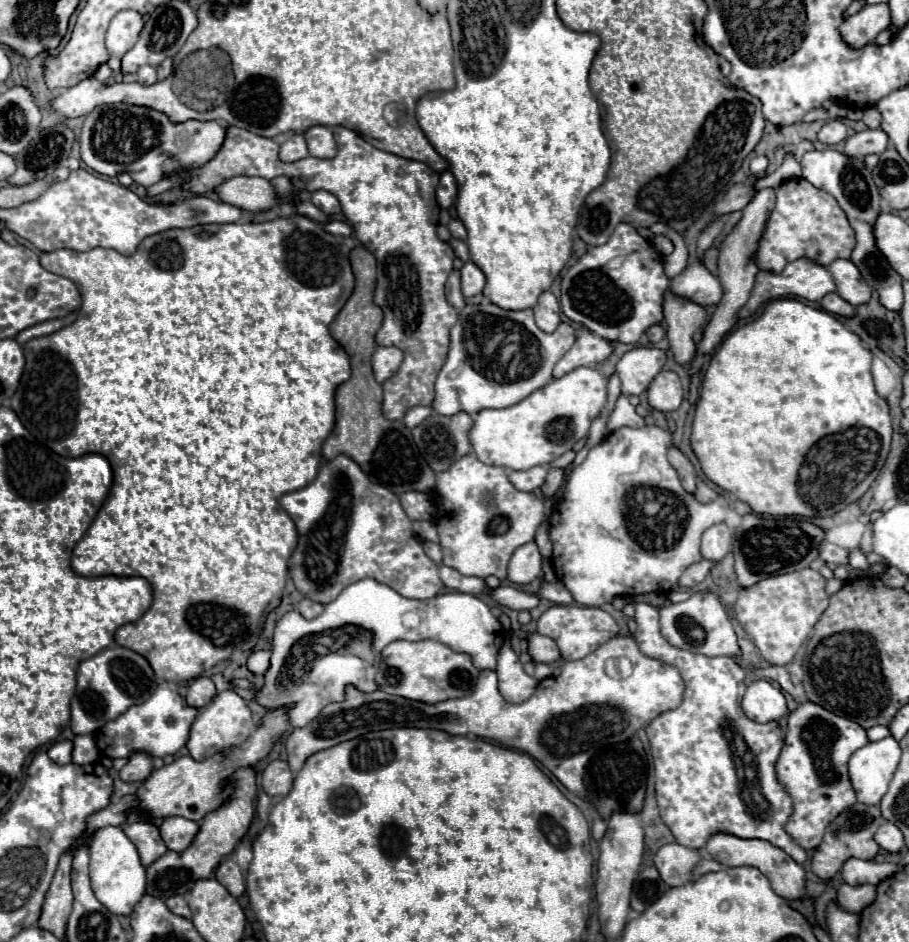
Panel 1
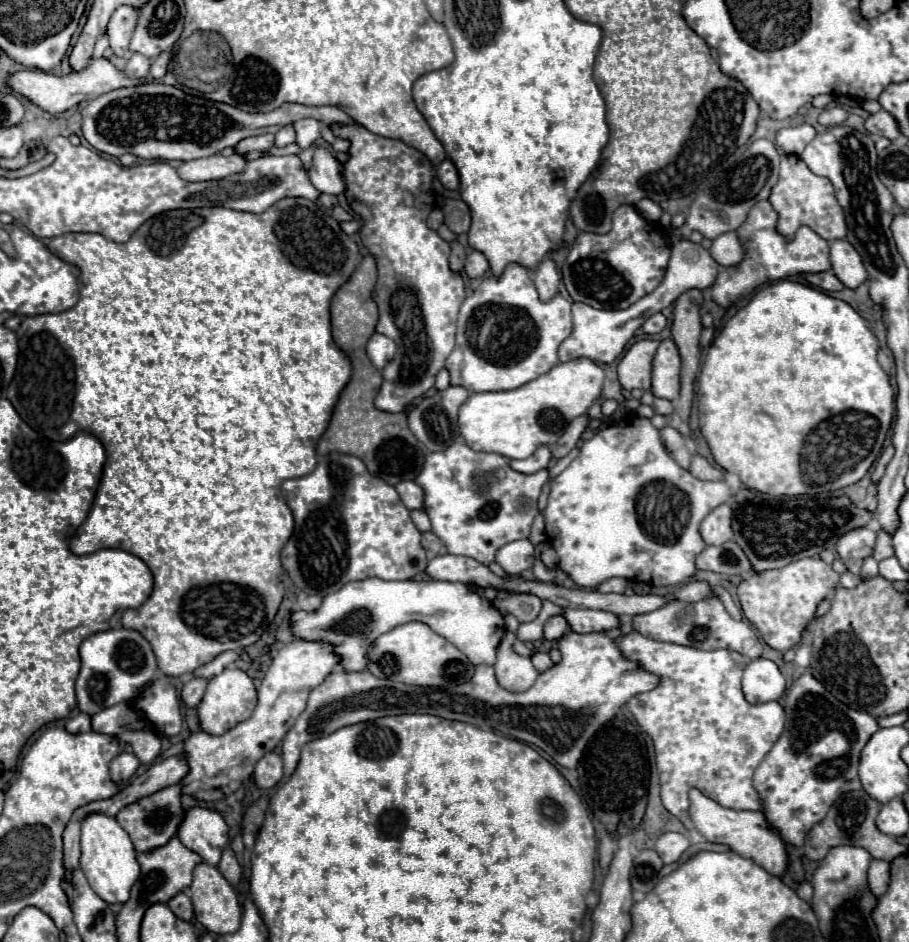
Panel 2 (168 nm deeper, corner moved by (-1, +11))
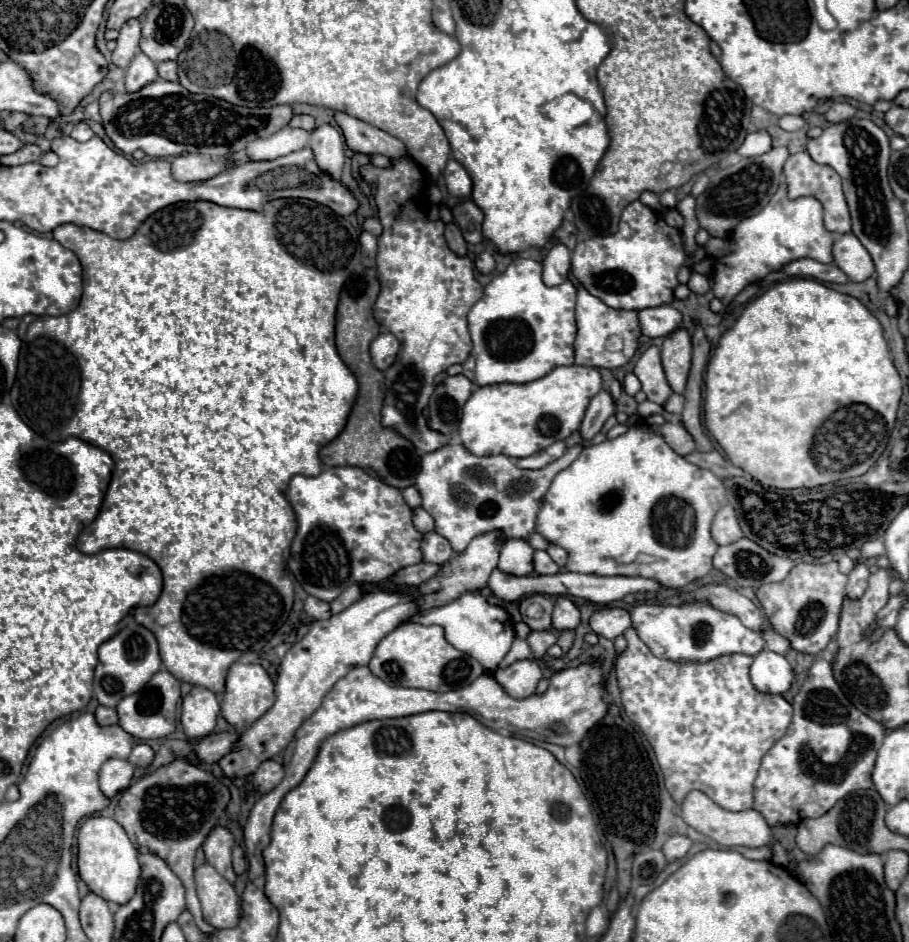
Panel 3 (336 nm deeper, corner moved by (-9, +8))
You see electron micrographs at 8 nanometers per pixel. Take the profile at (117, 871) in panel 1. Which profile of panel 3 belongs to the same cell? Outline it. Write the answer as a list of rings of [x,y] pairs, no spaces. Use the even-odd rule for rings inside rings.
[[[104,816],[88,818],[78,830],[78,874],[88,888],[108,902],[126,904],[134,898],[140,880],[138,850],[130,842],[126,830],[114,820]]]

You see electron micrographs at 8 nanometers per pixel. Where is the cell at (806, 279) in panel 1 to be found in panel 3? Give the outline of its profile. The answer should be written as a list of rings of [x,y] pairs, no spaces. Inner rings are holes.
[[[780,184],[778,192],[772,196],[762,212],[742,220],[738,228],[734,228],[732,236],[732,252],[714,262],[712,272],[712,290],[714,296],[728,306],[734,296],[738,296],[746,286],[764,278],[770,272],[778,272],[794,260],[812,258],[822,264],[832,262],[832,244],[834,236],[822,224],[822,204],[814,198],[798,198],[788,200],[786,186]]]

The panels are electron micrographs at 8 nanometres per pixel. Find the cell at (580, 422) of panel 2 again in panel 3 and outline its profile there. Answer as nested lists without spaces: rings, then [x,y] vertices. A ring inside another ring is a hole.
[[[602,390],[590,402],[590,406],[584,414],[584,420],[580,424],[582,440],[592,440],[602,430],[602,426],[610,414],[614,414],[614,402],[612,402],[610,394],[606,390]]]

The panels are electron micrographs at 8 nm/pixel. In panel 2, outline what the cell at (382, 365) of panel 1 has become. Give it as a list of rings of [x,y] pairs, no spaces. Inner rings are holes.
[[[374,333],[374,335],[370,337],[370,341],[366,343],[366,353],[368,353],[372,365],[374,365],[376,369],[382,369],[382,367],[386,367],[386,363],[394,357],[396,345],[394,345],[394,341],[392,341],[390,337],[380,335],[380,333]]]

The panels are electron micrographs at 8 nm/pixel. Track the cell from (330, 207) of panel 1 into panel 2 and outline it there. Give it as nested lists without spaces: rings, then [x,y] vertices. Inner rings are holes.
[[[316,147],[312,155],[312,167],[308,169],[312,185],[320,193],[340,195],[344,191],[344,183],[340,177],[340,163],[328,147]]]

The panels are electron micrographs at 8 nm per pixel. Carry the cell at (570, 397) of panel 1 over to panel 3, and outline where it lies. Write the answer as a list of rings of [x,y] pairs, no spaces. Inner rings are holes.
[[[558,366],[544,378],[530,384],[492,384],[476,388],[464,404],[460,438],[476,456],[504,454],[526,458],[548,448],[556,440],[566,440],[578,430],[590,400],[604,388],[602,376],[592,366]]]

